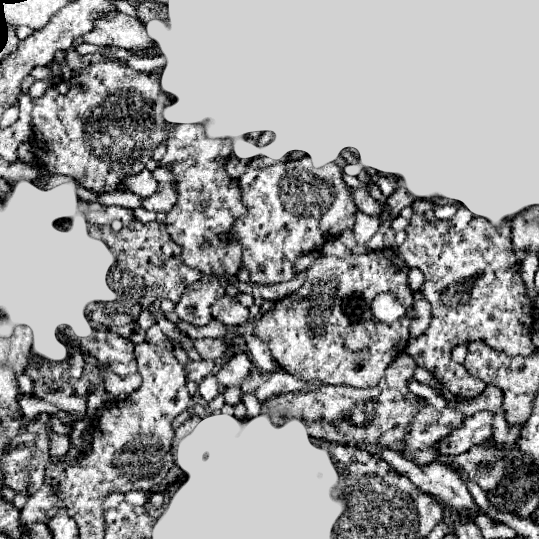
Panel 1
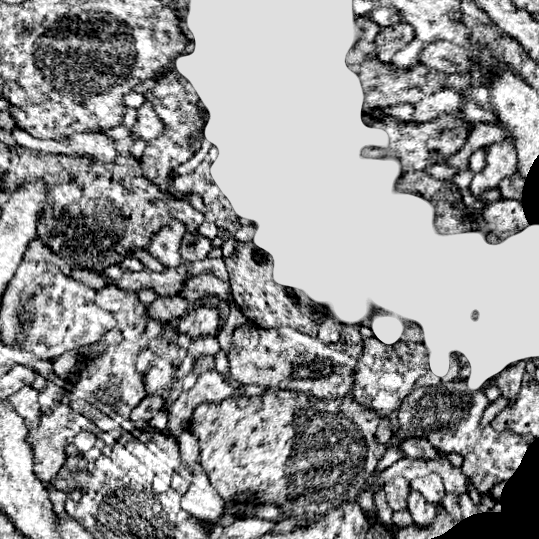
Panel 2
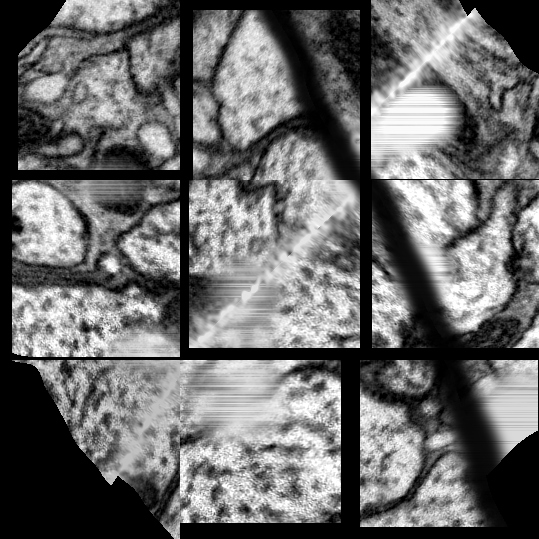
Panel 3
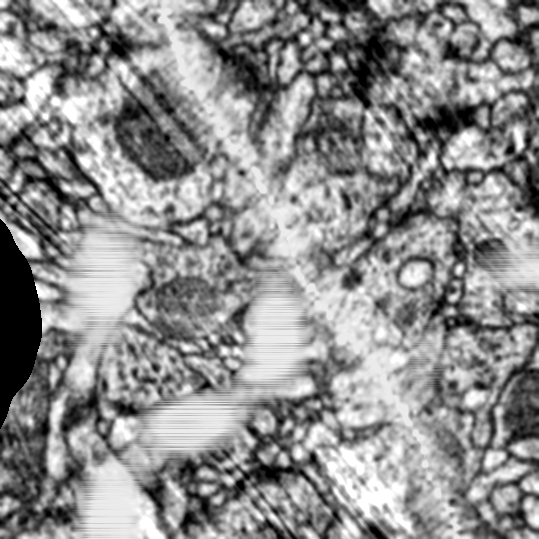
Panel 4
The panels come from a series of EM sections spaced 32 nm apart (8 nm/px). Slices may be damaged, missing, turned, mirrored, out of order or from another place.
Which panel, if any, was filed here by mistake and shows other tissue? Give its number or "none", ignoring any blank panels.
3

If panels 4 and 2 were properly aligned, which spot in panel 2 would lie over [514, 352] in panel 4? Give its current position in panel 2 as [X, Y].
[420, 367]

